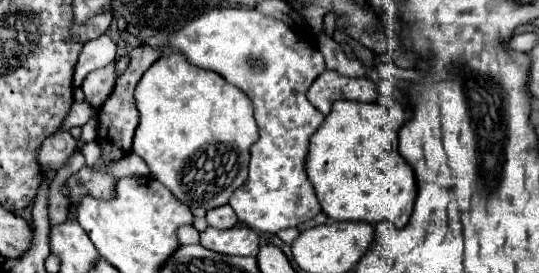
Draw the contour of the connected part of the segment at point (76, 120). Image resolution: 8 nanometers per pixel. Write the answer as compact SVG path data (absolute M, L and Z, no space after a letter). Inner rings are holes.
M74 102L70 112L68 112L68 116L62 120L60 130L64 132L64 130L70 130L72 126L84 126L88 122L88 118L92 116L92 112L94 112L94 108L88 108L84 102L82 104Z

